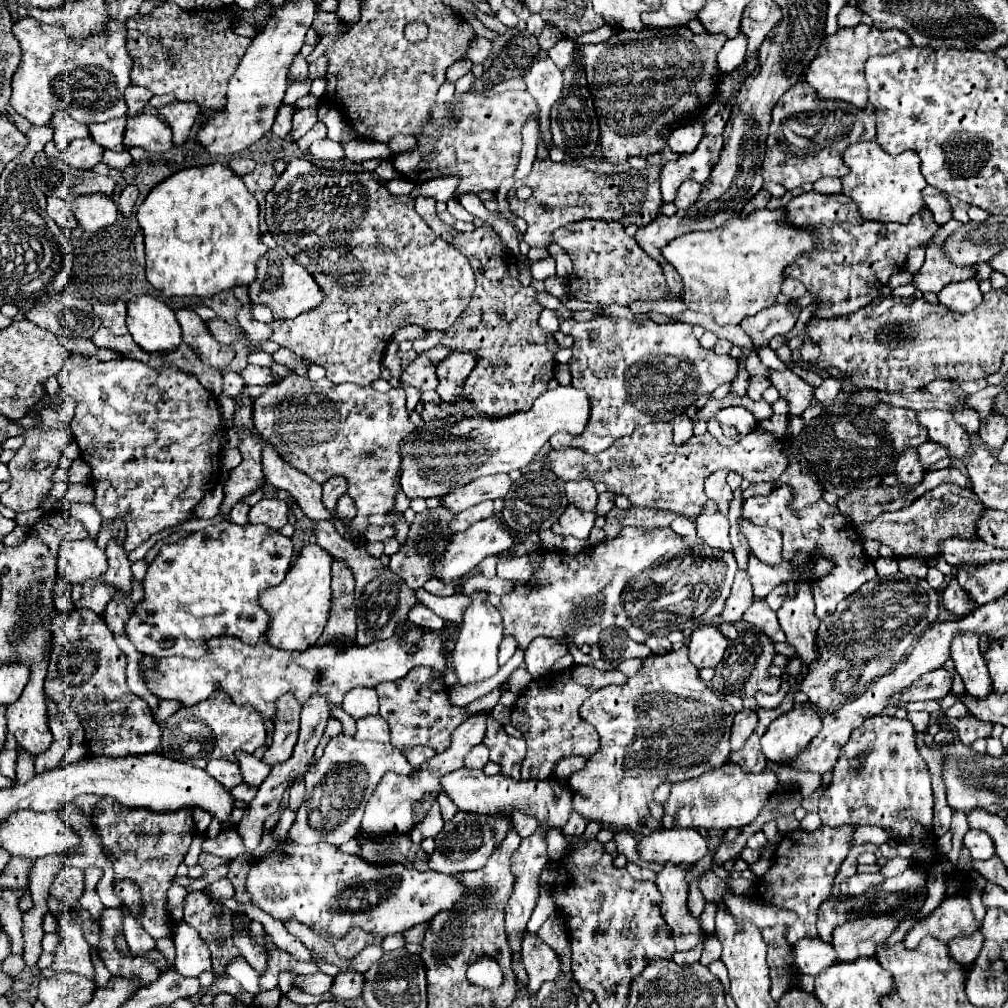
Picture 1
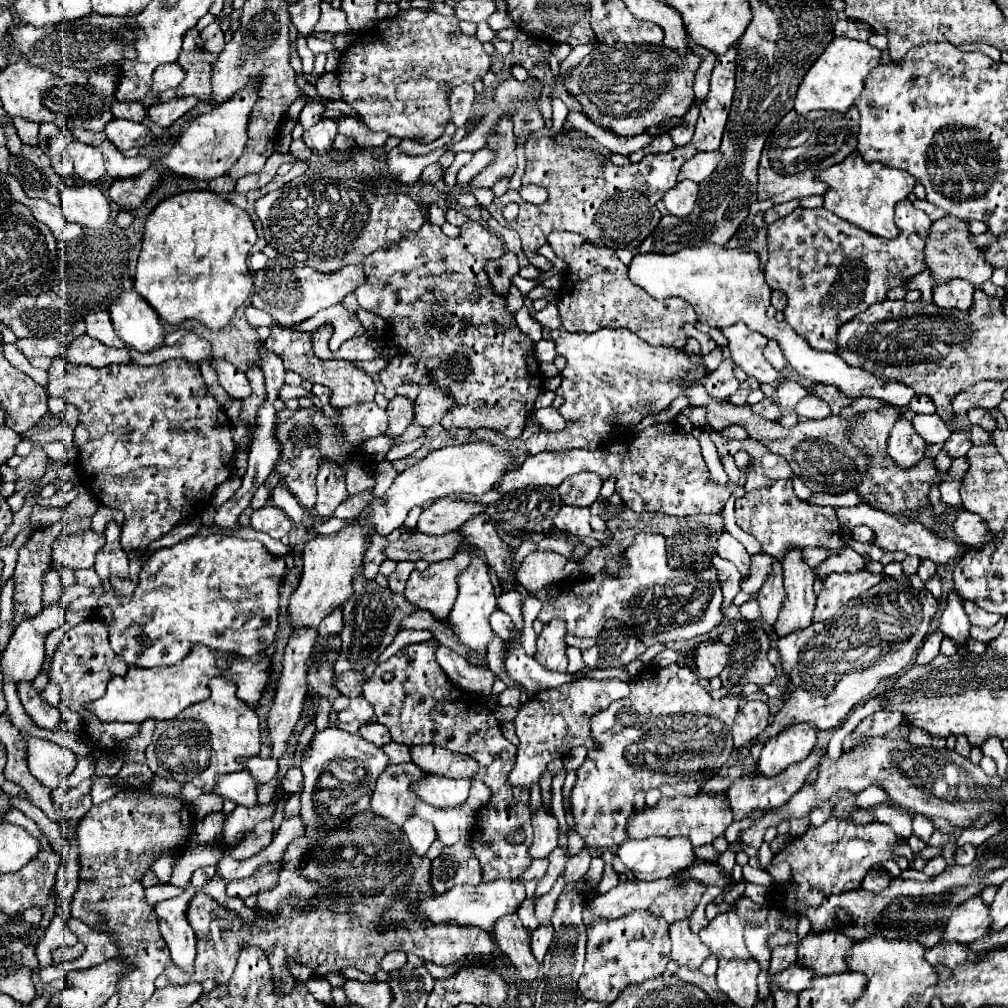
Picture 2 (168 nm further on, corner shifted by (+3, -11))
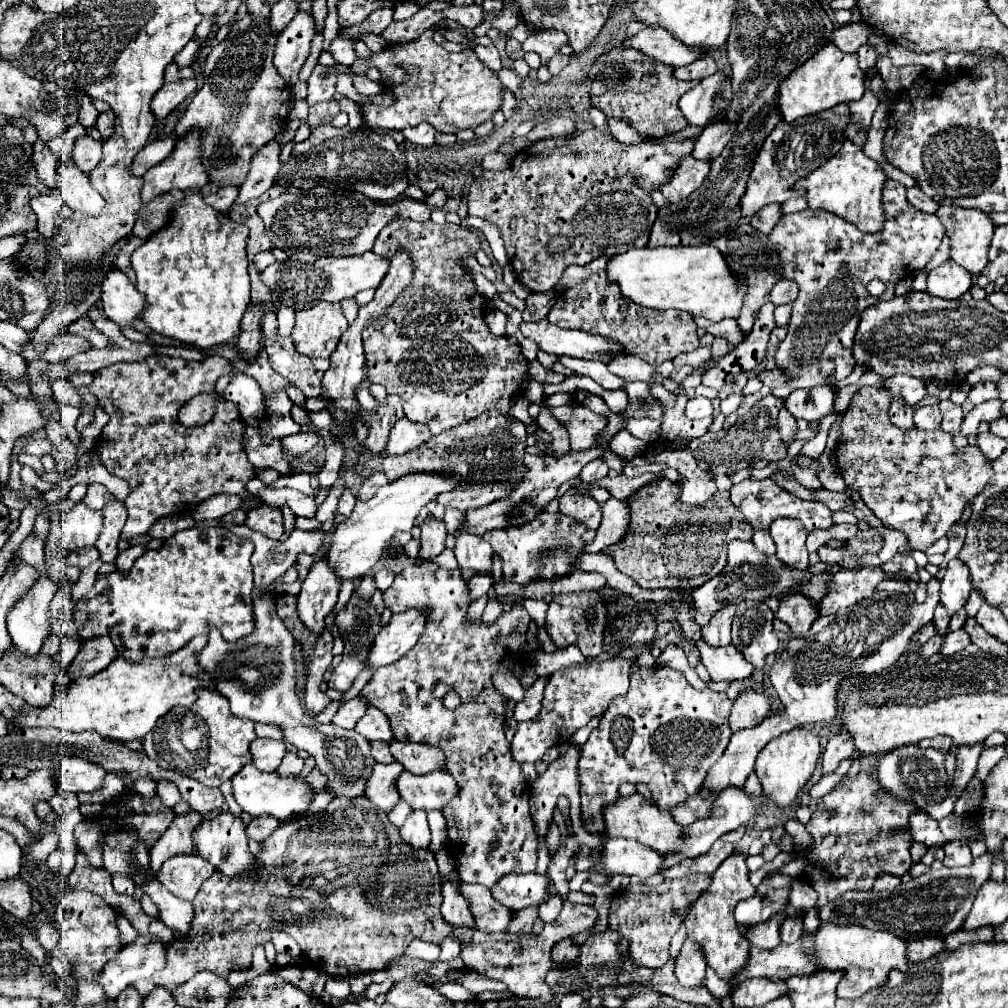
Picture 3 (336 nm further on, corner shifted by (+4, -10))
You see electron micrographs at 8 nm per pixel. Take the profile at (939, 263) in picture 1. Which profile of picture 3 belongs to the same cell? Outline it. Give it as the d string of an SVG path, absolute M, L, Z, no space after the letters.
M941 205L939 211L937 211L937 217L939 217L939 221L945 227L945 235L951 239L949 257L957 257L957 263L971 273L971 281L975 285L977 277L981 275L981 271L989 263L989 259L987 259L987 247L991 243L993 231L995 231L989 215L983 213L983 211L961 209L961 207L955 207L955 205Z

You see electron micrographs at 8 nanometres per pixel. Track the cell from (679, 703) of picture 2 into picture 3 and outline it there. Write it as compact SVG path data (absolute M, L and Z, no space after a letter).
M649 667L639 669L631 675L631 687L627 695L615 697L609 709L603 713L599 725L591 731L587 743L581 747L579 757L579 783L581 783L581 821L585 831L597 833L605 839L605 821L603 811L609 803L615 803L621 783L645 783L653 791L653 799L659 809L669 811L677 803L695 795L701 789L707 771L723 755L731 729L729 729L729 711L733 701L725 693L695 691L681 671L669 667Z

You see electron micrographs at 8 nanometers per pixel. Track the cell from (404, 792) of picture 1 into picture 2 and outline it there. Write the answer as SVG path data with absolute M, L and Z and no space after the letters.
M412 762L388 766L376 780L376 788L370 800L372 810L390 822L404 824L404 820L412 816L414 804L418 800L410 792L410 784L422 776L426 774Z

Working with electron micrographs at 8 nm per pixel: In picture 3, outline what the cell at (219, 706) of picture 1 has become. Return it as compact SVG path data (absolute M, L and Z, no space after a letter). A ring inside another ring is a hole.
M201 689L197 693L199 699L195 705L179 707L177 713L169 711L163 719L159 719L155 731L145 735L143 747L161 769L179 771L179 775L195 779L207 787L219 787L251 761L249 745L257 735L253 731L253 721L231 715L229 703L219 691ZM185 733L189 733L189 747L183 743Z

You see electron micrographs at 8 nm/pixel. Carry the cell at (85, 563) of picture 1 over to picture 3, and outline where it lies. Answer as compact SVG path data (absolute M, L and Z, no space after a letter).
M83 501L61 517L61 547L69 553L93 547L103 529L101 511L91 511Z

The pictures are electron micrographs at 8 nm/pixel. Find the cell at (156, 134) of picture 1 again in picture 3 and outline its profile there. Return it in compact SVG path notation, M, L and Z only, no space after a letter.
M109 109L109 111L105 111L105 113L101 113L101 115L99 115L99 119L97 119L95 129L101 133L101 137L103 137L103 139L113 137L113 135L115 135L115 113L113 113L111 109Z

